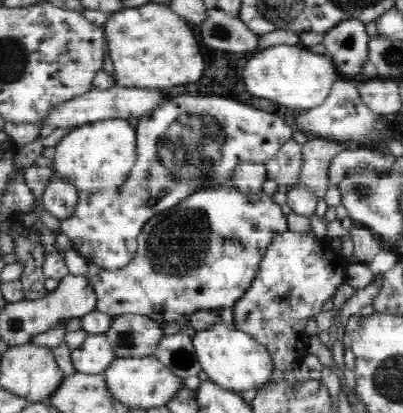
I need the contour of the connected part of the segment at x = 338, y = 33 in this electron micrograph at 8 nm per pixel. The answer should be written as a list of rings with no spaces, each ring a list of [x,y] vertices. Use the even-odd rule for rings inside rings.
[[[345,20],[328,33],[323,33],[322,47],[327,47],[327,53],[333,57],[335,69],[349,79],[361,75],[363,65],[367,61],[367,45],[369,35],[365,24],[359,20]]]

